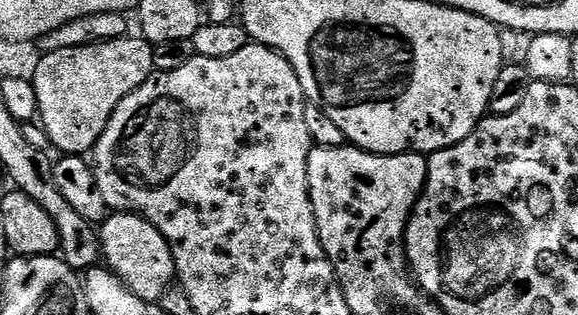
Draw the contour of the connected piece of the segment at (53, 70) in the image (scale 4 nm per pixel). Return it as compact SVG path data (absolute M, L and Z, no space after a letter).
M124 36L109 39L107 42L89 43L87 46L61 48L59 51L44 53L36 65L34 78L30 81L31 87L37 94L37 118L43 131L47 134L47 141L59 149L60 155L86 155L94 151L97 140L105 132L117 104L129 92L133 92L146 78L153 73L152 43L142 37Z

